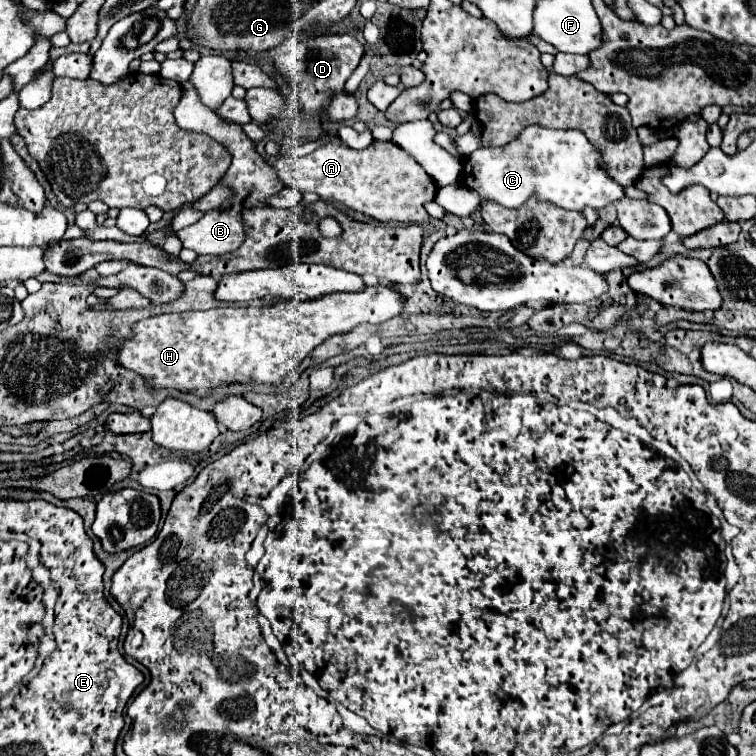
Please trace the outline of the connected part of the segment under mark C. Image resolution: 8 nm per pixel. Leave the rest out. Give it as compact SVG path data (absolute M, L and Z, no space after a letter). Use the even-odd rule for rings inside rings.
M526 127L520 137L504 147L480 147L470 157L468 185L478 191L480 203L496 201L508 209L520 209L524 201L536 197L562 209L582 211L584 207L602 209L624 197L624 187L612 181L602 167L602 153L578 129Z

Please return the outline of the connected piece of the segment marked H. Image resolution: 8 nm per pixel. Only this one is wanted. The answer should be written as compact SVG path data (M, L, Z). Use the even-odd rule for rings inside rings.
M366 285L360 293L330 293L312 301L286 301L264 307L222 307L208 311L186 313L160 313L142 319L134 325L134 337L120 349L118 361L146 377L152 387L174 387L180 391L192 391L196 395L208 395L212 387L230 381L258 381L258 383L282 383L282 379L294 371L300 361L324 339L336 333L346 333L358 323L378 325L404 311L406 297L388 285Z

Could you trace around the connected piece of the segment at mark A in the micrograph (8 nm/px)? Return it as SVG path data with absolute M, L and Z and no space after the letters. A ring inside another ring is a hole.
M374 139L364 149L352 149L342 141L340 143L328 141L322 147L318 147L314 153L300 157L300 159L278 157L276 163L272 165L272 169L276 171L276 175L280 177L280 181L286 187L292 187L300 193L316 193L326 203L348 207L348 209L364 213L380 223L418 223L418 225L422 225L430 219L424 205L428 201L434 201L434 197L436 197L436 185L428 177L428 173L424 169L420 169L420 165L410 155L406 155L398 145L394 145L390 141Z

